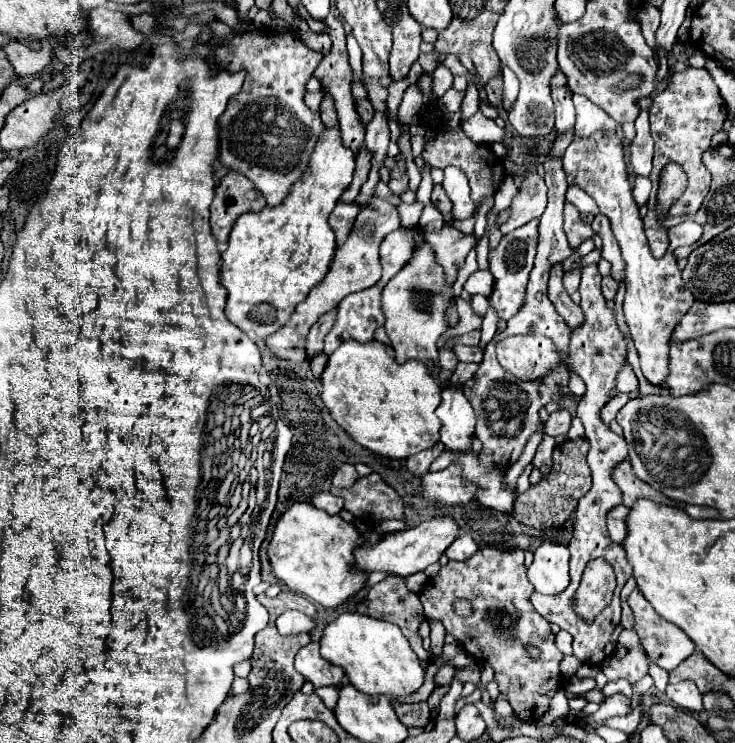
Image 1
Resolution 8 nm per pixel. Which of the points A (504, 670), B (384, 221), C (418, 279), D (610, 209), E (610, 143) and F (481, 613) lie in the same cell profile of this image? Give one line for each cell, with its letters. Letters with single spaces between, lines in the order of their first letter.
A F
B
C
D E

